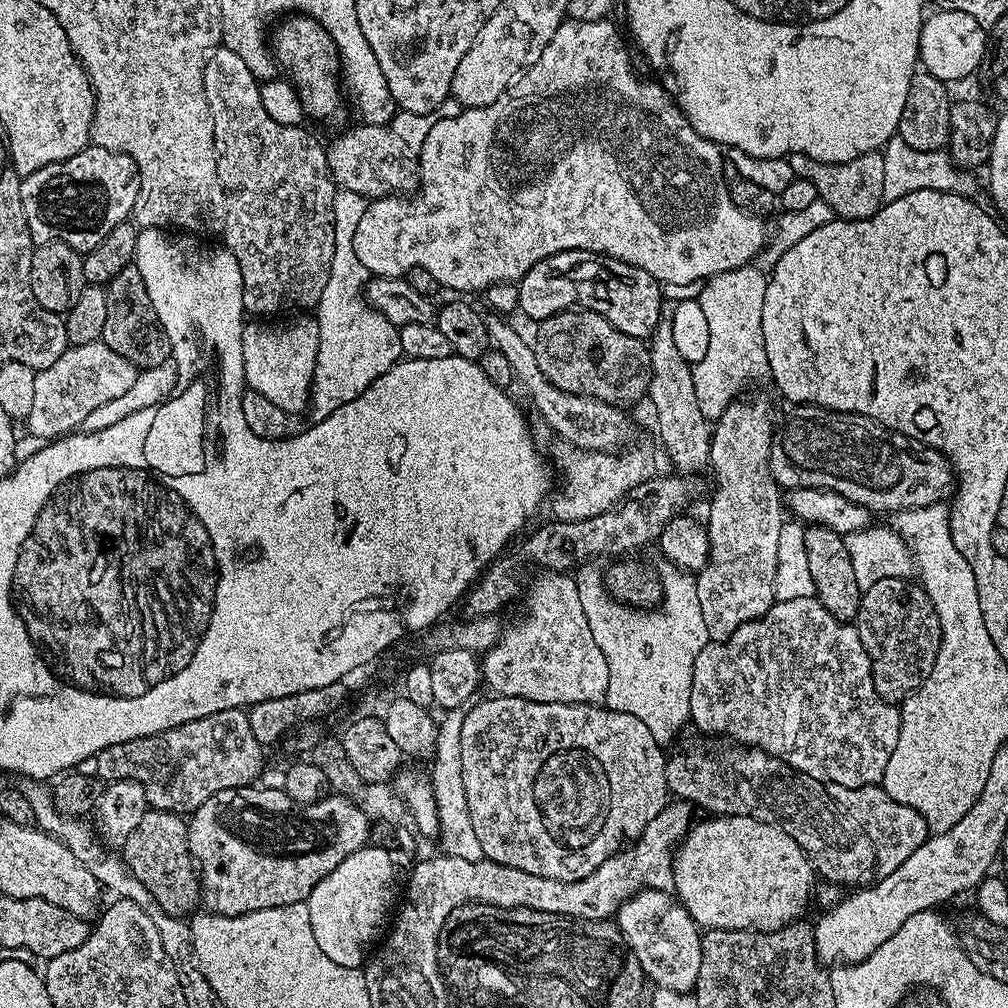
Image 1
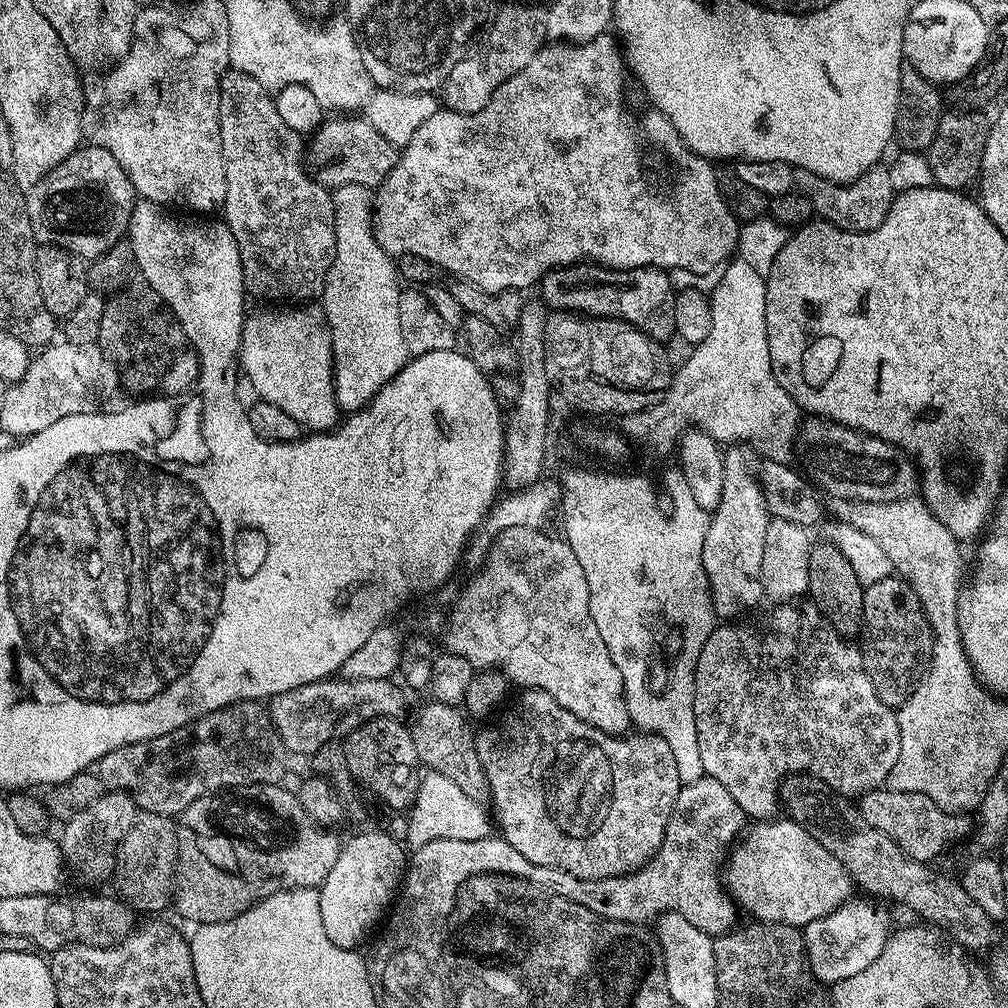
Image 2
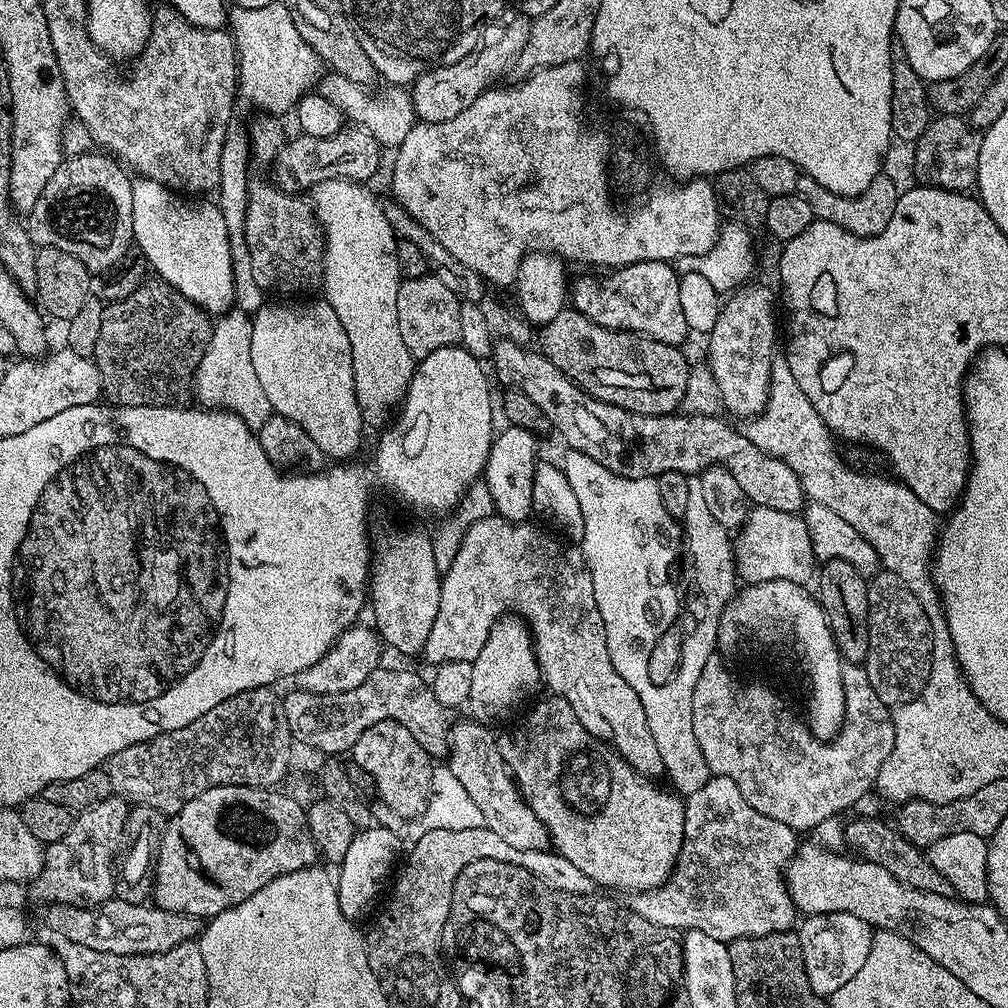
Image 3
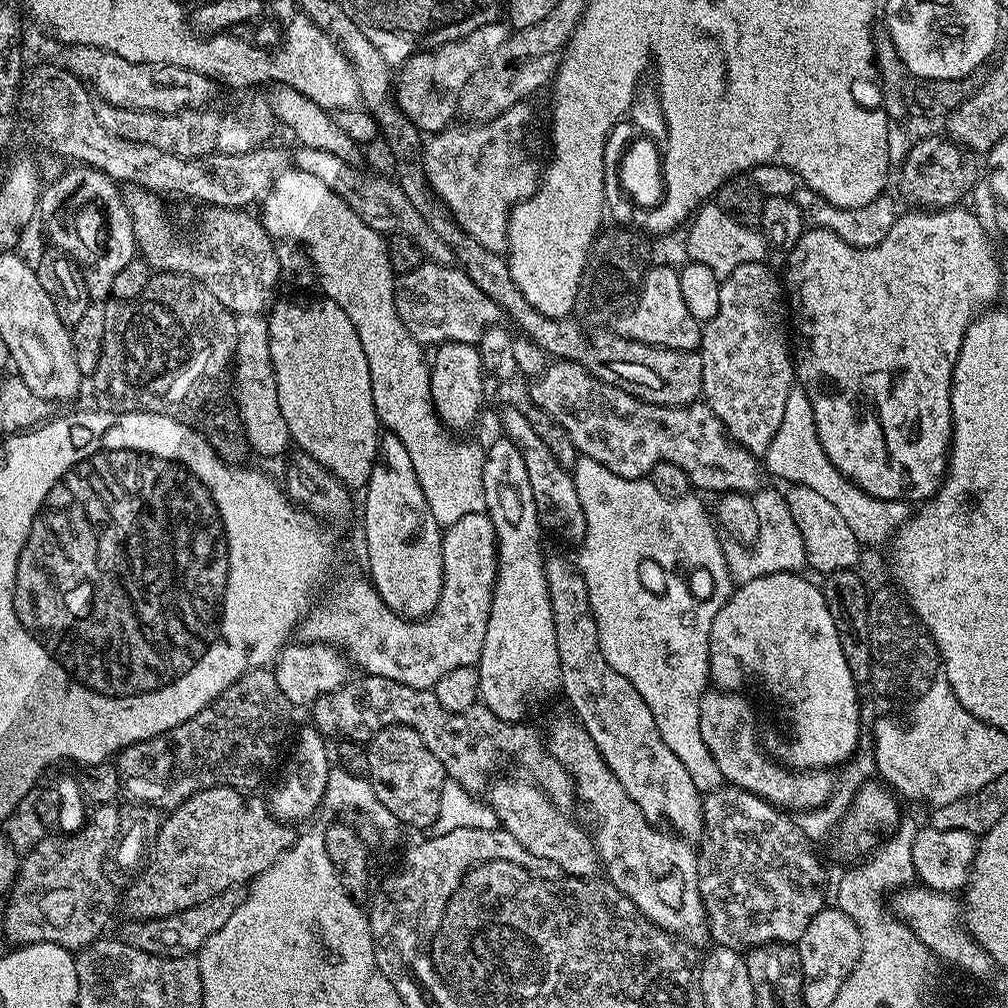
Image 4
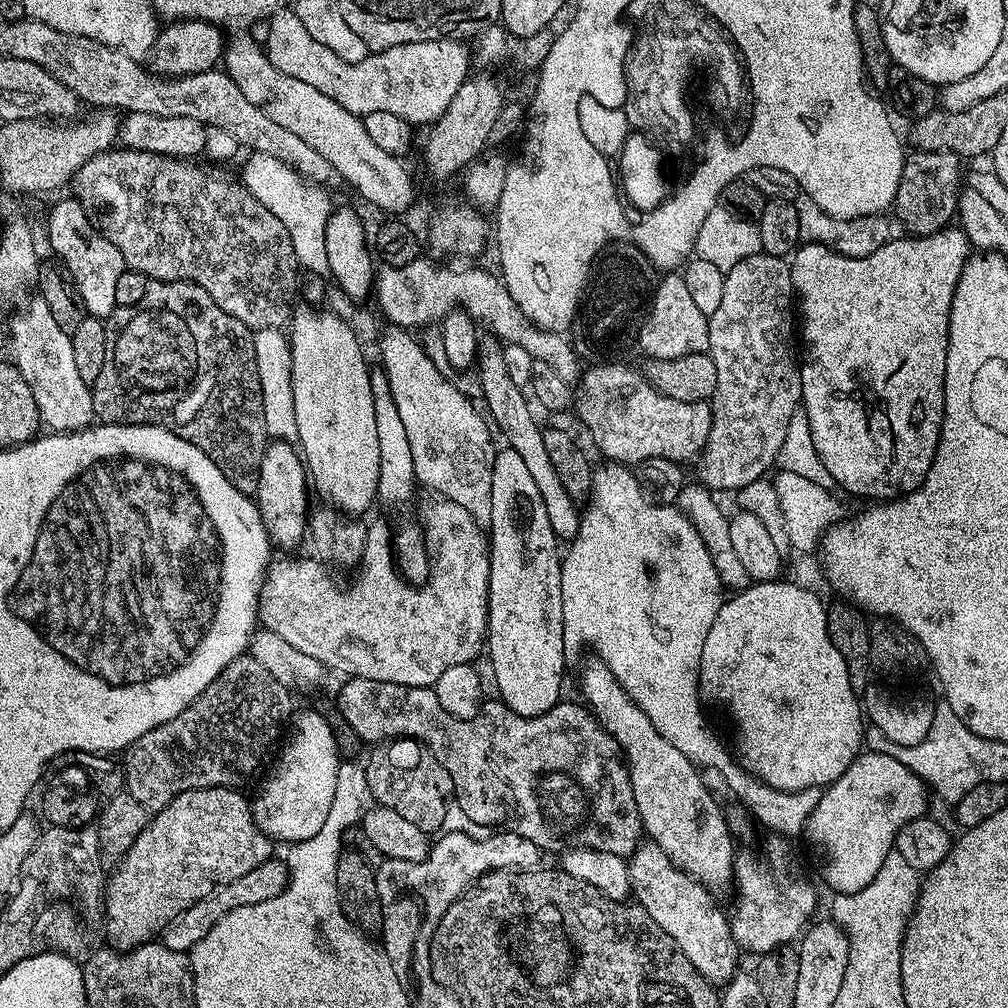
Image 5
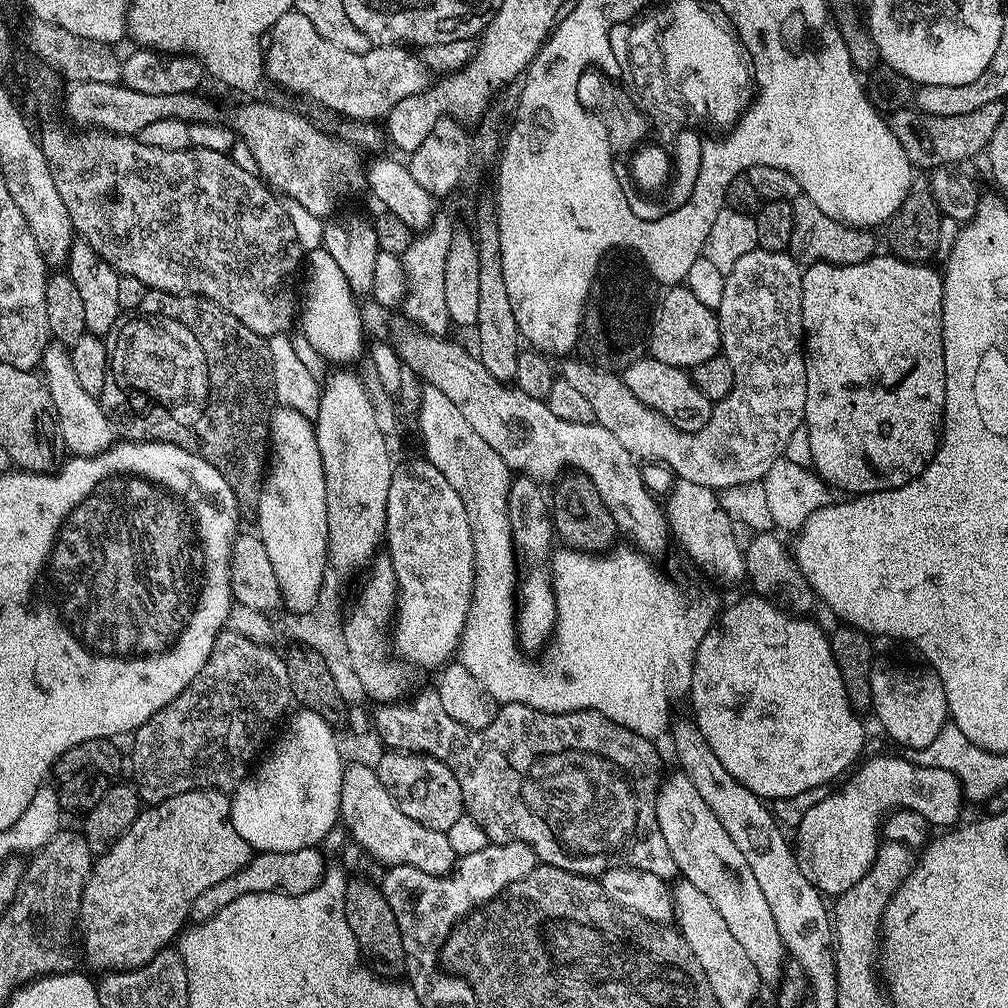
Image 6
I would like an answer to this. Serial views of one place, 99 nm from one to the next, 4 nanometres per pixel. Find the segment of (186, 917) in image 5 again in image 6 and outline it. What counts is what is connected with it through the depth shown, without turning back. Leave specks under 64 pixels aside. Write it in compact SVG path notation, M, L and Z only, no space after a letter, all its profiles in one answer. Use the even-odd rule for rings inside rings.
M319 847L303 848L302 850L290 850L289 852L256 852L252 861L242 870L238 870L230 878L222 878L222 882L214 882L210 890L202 890L198 898L192 903L190 913L193 921L210 920L218 910L230 906L234 898L246 894L266 894L267 892L281 892L287 896L306 894L314 890L323 880L326 871L324 856Z

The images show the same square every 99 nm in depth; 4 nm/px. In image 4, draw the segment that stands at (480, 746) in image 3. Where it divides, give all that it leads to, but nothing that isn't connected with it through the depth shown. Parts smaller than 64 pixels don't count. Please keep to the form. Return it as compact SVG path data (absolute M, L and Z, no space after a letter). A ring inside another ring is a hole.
M531 779L500 780L492 788L490 805L496 812L499 827L514 834L530 854L554 862L557 869L568 878L592 878L601 867L593 839L583 832L572 820L567 820L553 801ZM552 803L552 804L551 804ZM596 872L596 873L595 873Z

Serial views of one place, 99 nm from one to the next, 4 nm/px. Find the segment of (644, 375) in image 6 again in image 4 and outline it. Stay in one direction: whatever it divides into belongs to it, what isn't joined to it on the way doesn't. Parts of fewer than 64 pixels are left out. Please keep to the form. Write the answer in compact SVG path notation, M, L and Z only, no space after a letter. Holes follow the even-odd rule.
M553 359L544 372L531 381L532 401L537 408L544 408L554 422L562 425L562 430L570 434L570 442L574 442L577 453L594 458L594 462L602 462L606 470L614 470L622 478L643 480L651 473L658 462L674 462L674 466L682 466L686 470L686 478L693 489L704 492L743 492L753 494L762 487L762 481L756 471L761 471L762 464L753 453L740 447L724 430L724 424L716 416L715 407L704 405L704 402L684 404L680 408L663 408L657 404L648 404L631 396L626 390L610 386L598 378L594 378L580 364L569 360Z

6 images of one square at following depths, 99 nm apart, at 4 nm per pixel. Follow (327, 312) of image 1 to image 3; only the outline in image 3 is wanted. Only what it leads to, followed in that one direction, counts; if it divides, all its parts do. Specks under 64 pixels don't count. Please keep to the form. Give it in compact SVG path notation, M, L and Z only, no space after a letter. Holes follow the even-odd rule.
M350 180L318 182L310 189L310 200L324 230L322 296L334 306L334 314L338 314L338 322L342 322L342 330L346 330L346 338L352 343L354 390L365 425L380 430L385 427L384 419L404 402L408 383L412 381L414 358L406 350L406 342L402 342L402 330L398 330L398 290L402 283L396 253L398 237L387 221L381 201L376 201L364 188L367 187L363 183Z

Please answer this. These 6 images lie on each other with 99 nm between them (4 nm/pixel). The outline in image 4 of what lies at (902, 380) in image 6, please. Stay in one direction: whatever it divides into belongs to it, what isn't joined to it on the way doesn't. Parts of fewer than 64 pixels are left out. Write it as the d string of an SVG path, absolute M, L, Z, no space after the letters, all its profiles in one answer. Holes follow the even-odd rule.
M953 206L950 208L941 208L939 210L908 210L905 214L897 215L894 226L890 226L890 234L886 234L886 238L882 238L882 242L878 242L876 248L855 248L846 242L842 242L842 238L838 238L838 234L834 234L825 228L809 227L802 234L802 238L798 238L798 242L793 248L787 249L788 265L782 271L782 284L786 289L786 304L790 309L790 316L796 319L796 332L794 328L794 376L798 381L799 387L804 389L806 398L810 398L810 406L814 410L814 422L818 430L818 442L822 442L822 450L826 450L826 458L830 458L830 462L834 462L834 466L838 466L840 473L848 480L855 482L862 491L870 494L879 500L903 500L905 502L923 502L931 500L932 495L940 489L940 483L944 480L944 473L948 470L948 449L952 443L952 407L950 406L950 394L952 393L952 375L954 374L954 366L958 358L958 350L962 346L962 338L966 334L966 330L972 325L978 313L1000 292L1000 264L996 261L996 252L992 249L992 240L988 237L986 229L980 225L980 220L972 212L967 212L964 206Z

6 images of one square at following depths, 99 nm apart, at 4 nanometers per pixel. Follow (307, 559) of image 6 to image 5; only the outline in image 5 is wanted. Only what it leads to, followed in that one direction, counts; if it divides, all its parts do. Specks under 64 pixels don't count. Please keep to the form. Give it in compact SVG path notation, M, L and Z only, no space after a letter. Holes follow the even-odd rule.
M288 442L269 443L264 450L254 499L260 509L264 528L268 531L268 539L277 549L296 548L300 539L305 539L309 531L308 488L310 492L310 477L301 453Z

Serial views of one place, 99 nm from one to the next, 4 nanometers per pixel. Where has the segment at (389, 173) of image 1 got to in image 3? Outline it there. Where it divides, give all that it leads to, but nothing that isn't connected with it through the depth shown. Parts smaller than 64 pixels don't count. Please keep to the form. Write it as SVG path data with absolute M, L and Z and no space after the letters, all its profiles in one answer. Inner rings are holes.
M346 126L330 138L296 134L293 140L291 137L280 149L270 171L276 175L275 183L290 193L295 193L300 188L310 190L318 182L331 180L368 182L380 168L380 152L382 153L382 145L371 136L367 128L359 126Z

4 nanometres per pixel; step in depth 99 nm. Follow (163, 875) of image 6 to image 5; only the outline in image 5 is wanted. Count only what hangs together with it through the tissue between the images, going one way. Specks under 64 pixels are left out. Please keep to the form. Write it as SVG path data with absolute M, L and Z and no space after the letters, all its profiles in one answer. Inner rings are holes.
M221 787L195 788L194 790L186 790L182 794L178 794L169 804L159 809L149 819L148 825L142 830L142 834L138 834L138 838L134 838L134 846L130 846L130 850L125 854L123 860L116 865L114 871L107 877L106 887L104 889L104 935L107 943L113 949L122 952L131 952L132 949L138 946L153 943L163 933L165 926L183 908L188 908L194 902L206 898L206 894L213 892L219 884L234 882L234 878L242 878L242 874L247 874L249 870L254 870L254 866L273 859L274 852L272 852L272 847L274 847L273 841L252 820L252 806L249 797L244 797L240 793L240 790Z

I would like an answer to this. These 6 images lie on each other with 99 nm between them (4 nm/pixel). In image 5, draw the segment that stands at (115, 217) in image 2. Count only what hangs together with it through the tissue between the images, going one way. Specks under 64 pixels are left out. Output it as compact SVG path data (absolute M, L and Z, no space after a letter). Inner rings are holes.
M75 198L67 199L58 201L48 212L48 244L56 251L55 259L64 260L60 262L76 284L85 313L107 321L117 308L114 294L126 265L122 254L118 254L118 246L114 246L97 225L96 228L92 225L89 209Z

